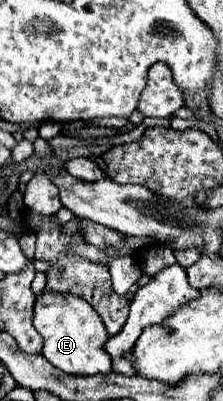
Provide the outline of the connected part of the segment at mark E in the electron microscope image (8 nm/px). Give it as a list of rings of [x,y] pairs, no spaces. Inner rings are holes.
[[[43,290],[35,302],[33,324],[45,340],[43,356],[55,368],[63,370],[65,374],[73,374],[73,376],[77,376],[77,374],[93,376],[93,374],[111,372],[111,356],[105,352],[105,342],[109,340],[109,334],[99,318],[99,314],[83,298]]]

